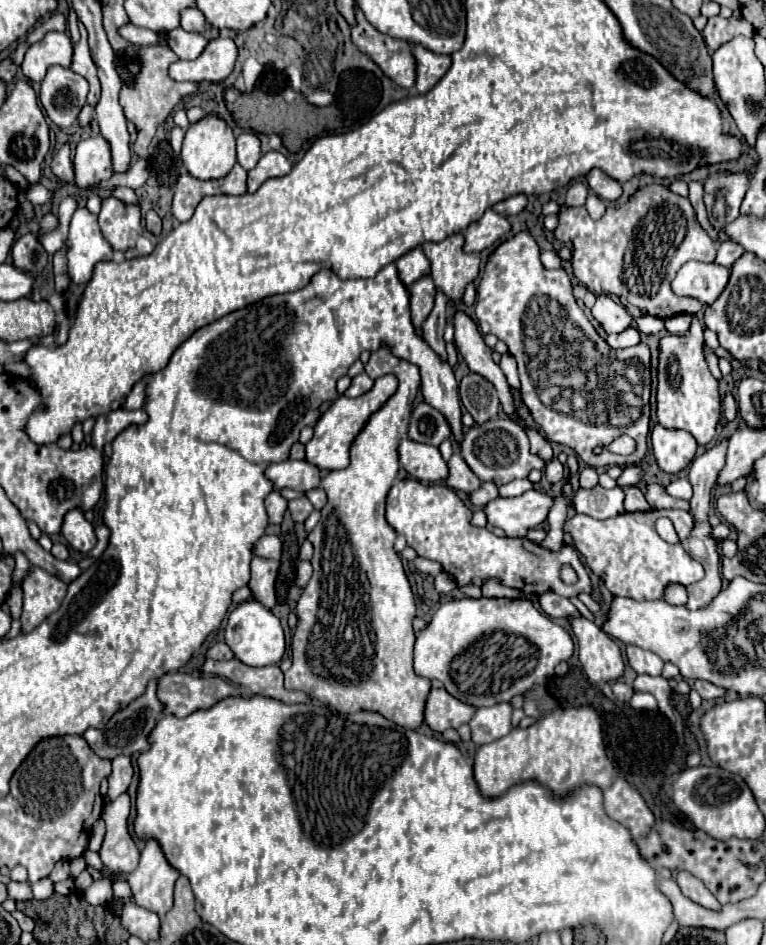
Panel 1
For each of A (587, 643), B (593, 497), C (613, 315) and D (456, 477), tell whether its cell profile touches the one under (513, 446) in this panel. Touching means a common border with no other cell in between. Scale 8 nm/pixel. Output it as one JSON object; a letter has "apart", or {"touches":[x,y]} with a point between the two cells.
{"A":"apart","B":"apart","C":"apart","D":{"touches":[468,466]}}

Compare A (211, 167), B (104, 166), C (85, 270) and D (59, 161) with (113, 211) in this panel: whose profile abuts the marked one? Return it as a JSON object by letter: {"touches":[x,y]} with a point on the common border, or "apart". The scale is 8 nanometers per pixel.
{"A":"apart","B":"apart","C":{"touches":[104,236]},"D":"apart"}

